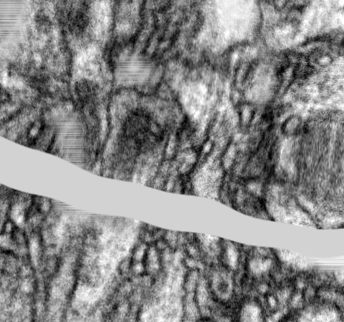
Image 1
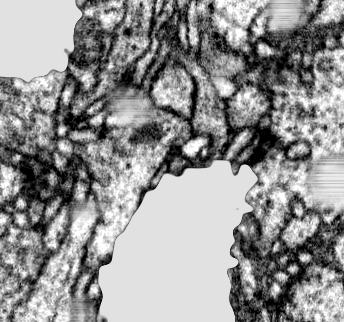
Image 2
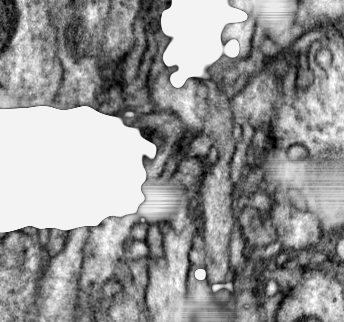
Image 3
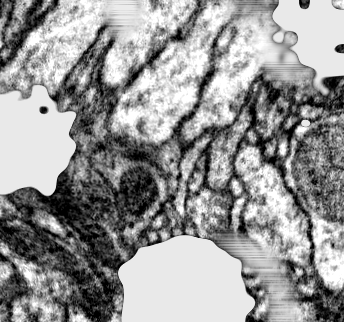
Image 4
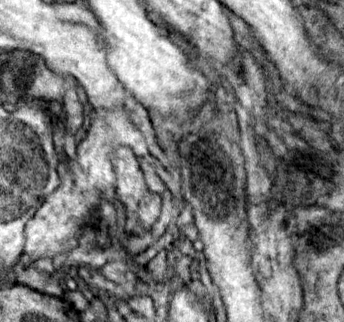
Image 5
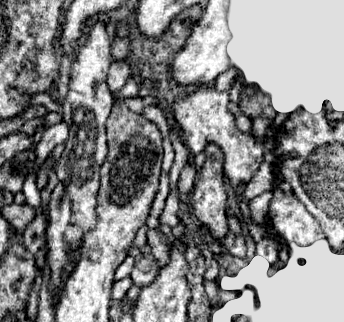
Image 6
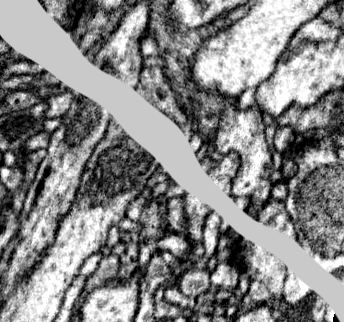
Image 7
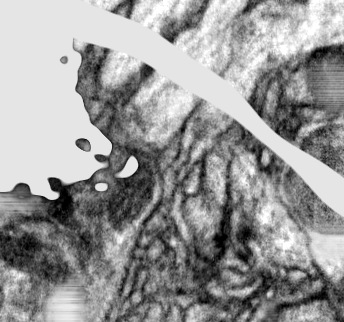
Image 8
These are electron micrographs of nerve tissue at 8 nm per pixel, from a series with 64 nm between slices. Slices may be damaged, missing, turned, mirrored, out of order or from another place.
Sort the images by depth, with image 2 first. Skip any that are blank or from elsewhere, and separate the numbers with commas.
2, 3, 1, 6, 7, 5, 8, 4

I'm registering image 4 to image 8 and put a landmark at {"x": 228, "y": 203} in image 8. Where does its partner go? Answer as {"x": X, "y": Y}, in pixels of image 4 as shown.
{"x": 228, "y": 199}

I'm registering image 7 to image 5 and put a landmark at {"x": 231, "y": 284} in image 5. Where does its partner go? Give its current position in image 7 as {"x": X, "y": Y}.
{"x": 67, "y": 270}

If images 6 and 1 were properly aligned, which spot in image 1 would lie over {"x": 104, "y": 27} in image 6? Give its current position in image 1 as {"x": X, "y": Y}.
{"x": 109, "y": 4}

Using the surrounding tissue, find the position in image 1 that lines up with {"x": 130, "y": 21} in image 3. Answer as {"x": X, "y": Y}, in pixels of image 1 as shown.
{"x": 140, "y": 6}

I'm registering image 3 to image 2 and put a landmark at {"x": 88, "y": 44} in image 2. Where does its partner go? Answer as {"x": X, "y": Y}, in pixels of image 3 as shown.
{"x": 78, "y": 36}

